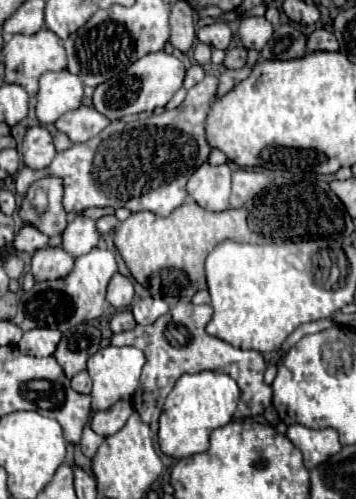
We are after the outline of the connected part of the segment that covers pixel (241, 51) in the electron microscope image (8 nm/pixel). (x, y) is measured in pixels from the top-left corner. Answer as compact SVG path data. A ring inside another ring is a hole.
M229 48L223 60L225 68L243 68L247 60L247 50L245 48Z

